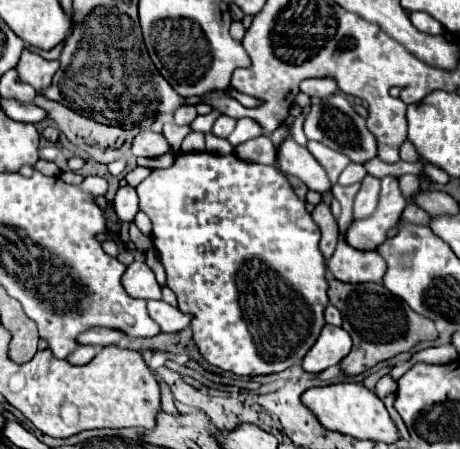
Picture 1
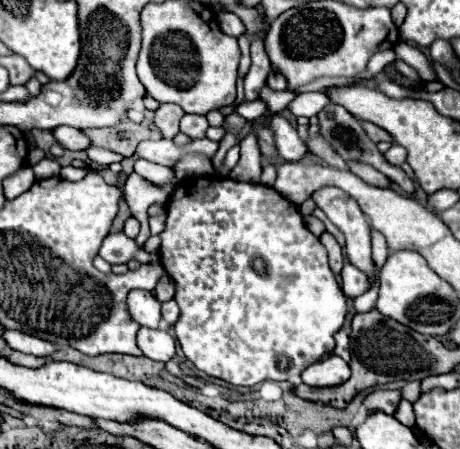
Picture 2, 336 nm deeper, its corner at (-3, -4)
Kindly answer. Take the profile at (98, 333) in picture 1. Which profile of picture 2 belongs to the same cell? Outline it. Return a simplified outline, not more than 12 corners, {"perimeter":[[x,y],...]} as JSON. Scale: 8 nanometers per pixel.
{"perimeter":[[4,330],[2,340],[12,350],[48,358],[54,344],[24,332]]}

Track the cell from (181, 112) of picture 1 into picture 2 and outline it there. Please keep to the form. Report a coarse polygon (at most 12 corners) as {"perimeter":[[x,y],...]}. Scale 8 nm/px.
{"perimeter":[[186,114],[180,132],[190,138],[204,138],[208,130],[206,116]]}

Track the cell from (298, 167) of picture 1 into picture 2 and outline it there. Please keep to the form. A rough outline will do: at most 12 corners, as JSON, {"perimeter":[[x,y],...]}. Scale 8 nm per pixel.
{"perimeter":[[340,188],[312,194],[346,236],[348,262],[376,280],[370,224]]}

